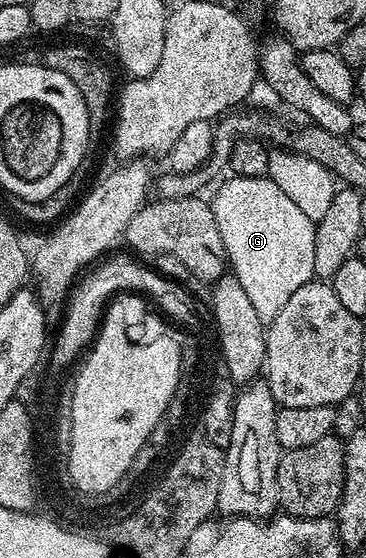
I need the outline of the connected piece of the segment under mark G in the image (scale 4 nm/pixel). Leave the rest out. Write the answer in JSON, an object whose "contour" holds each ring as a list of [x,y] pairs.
{"contour":[[[231,175],[229,179],[223,179],[217,185],[218,193],[215,194],[214,200],[212,199],[216,226],[224,242],[226,259],[232,269],[232,275],[240,282],[244,294],[248,294],[259,318],[269,322],[276,318],[276,314],[280,314],[281,308],[288,303],[288,298],[292,298],[292,294],[296,294],[300,286],[315,279],[316,222],[308,218],[308,214],[300,211],[288,199],[288,194],[284,194],[284,190],[280,190],[280,186],[276,186],[276,182],[272,182],[267,175],[260,177]]]}

